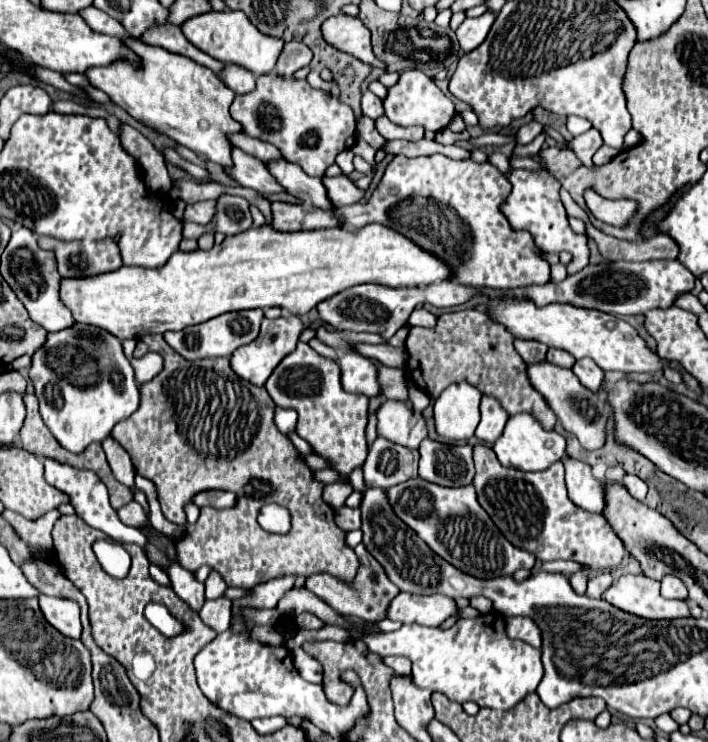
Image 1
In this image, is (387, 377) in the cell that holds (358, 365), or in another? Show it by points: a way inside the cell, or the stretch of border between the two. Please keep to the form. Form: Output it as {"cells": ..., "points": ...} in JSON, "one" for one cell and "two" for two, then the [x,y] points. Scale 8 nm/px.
{"cells":"two","points":[[370,359],[371,362],[373,362],[377,368],[377,379],[378,384],[381,388],[381,393]]}

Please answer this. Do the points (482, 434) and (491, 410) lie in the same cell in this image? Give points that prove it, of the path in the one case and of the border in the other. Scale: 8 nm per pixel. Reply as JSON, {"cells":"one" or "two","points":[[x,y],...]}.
{"cells":"one","points":[[492,423]]}

